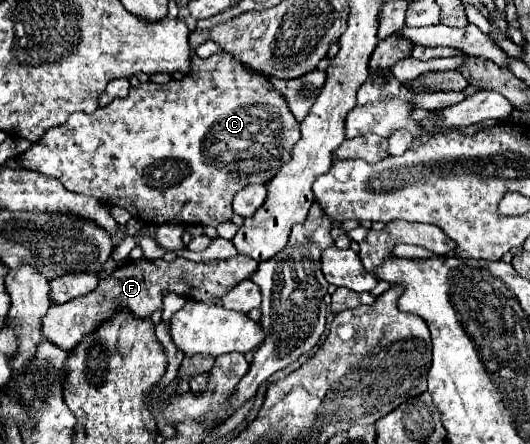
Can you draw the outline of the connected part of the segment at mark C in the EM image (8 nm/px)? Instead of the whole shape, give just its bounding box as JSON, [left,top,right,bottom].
[17,52,301,226]

